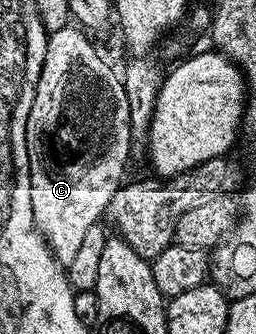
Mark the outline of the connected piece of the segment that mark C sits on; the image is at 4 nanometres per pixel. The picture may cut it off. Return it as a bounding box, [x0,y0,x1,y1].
[26,24,132,268]

